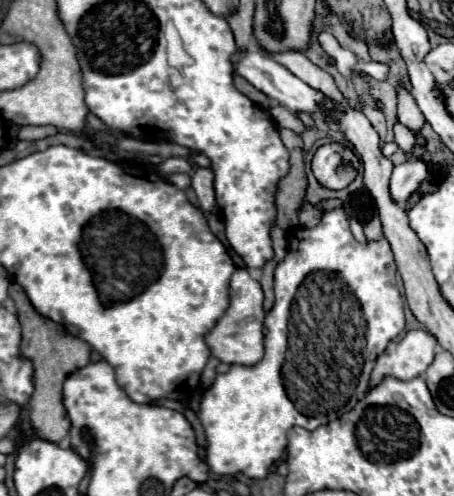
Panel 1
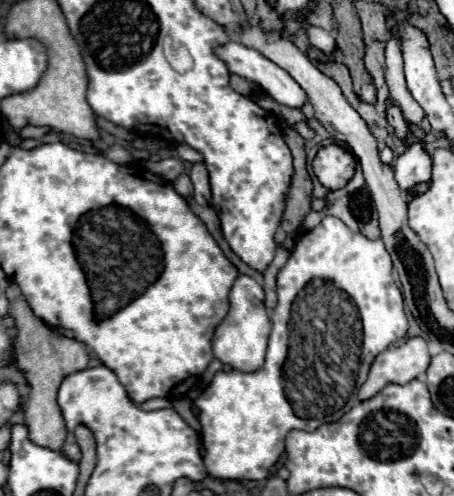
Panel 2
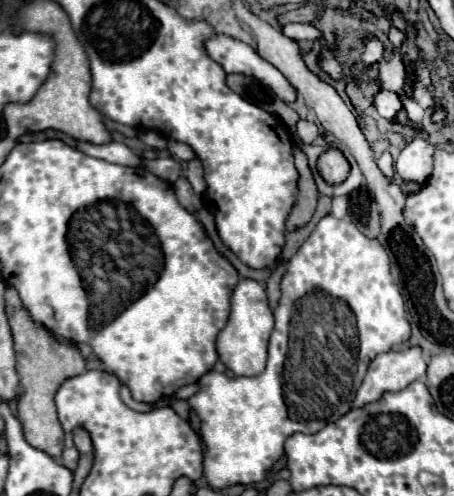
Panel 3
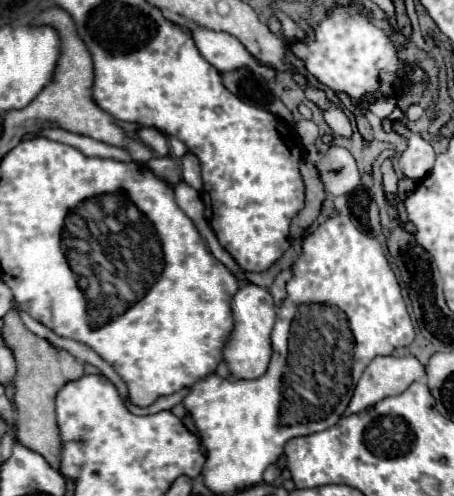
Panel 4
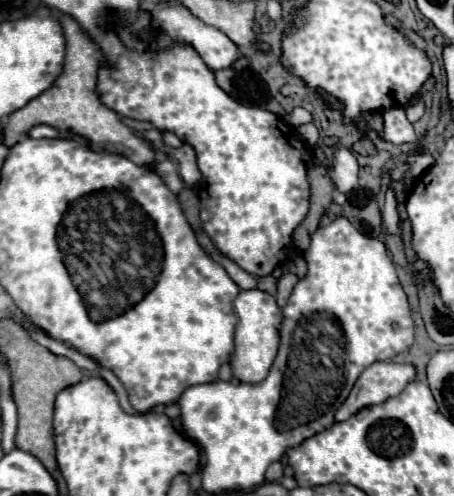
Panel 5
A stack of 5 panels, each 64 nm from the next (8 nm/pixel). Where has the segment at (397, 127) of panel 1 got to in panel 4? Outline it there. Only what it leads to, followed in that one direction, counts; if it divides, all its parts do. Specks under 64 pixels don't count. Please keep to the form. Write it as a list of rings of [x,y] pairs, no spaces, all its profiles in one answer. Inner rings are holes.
[[[388,96],[388,98],[380,98],[378,102],[374,100],[374,102],[372,102],[372,106],[370,106],[368,110],[370,110],[370,112],[374,112],[378,118],[386,118],[386,116],[392,112],[392,108],[394,108],[394,106],[396,106],[394,98],[390,98],[390,96]]]

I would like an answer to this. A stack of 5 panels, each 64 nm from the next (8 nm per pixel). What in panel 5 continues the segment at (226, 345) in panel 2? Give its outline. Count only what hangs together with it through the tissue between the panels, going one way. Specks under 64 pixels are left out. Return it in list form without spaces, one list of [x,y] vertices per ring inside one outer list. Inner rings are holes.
[[[242,290],[234,300],[234,312],[238,316],[238,324],[234,332],[234,354],[232,354],[230,366],[234,370],[234,376],[240,382],[260,384],[268,376],[272,362],[278,354],[284,314],[276,304],[276,298],[262,290]]]

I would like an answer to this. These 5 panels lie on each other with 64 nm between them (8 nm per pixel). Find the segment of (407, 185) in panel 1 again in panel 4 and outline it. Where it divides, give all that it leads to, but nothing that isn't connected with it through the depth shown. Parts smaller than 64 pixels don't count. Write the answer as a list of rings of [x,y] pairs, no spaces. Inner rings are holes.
[[[414,134],[408,140],[408,148],[400,154],[400,170],[406,178],[422,180],[432,170],[434,160],[436,154],[432,146],[420,134]]]

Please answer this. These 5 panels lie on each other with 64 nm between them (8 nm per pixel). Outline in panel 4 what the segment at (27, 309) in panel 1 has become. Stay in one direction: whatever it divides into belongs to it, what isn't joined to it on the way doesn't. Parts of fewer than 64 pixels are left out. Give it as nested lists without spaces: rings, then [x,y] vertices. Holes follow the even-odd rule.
[[[8,312],[2,318],[2,338],[4,344],[12,350],[14,360],[16,360],[16,378],[14,378],[14,406],[16,406],[16,428],[18,428],[18,442],[40,456],[58,470],[60,468],[60,434],[56,426],[56,414],[54,414],[54,398],[58,390],[76,380],[82,378],[84,370],[82,364],[68,354],[66,350],[56,350],[48,340],[38,338],[32,334],[22,320],[18,318],[16,312]]]

